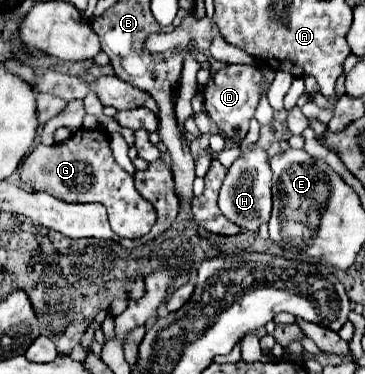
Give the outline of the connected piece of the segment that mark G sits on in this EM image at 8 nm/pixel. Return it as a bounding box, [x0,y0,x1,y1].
[19,129,157,237]

